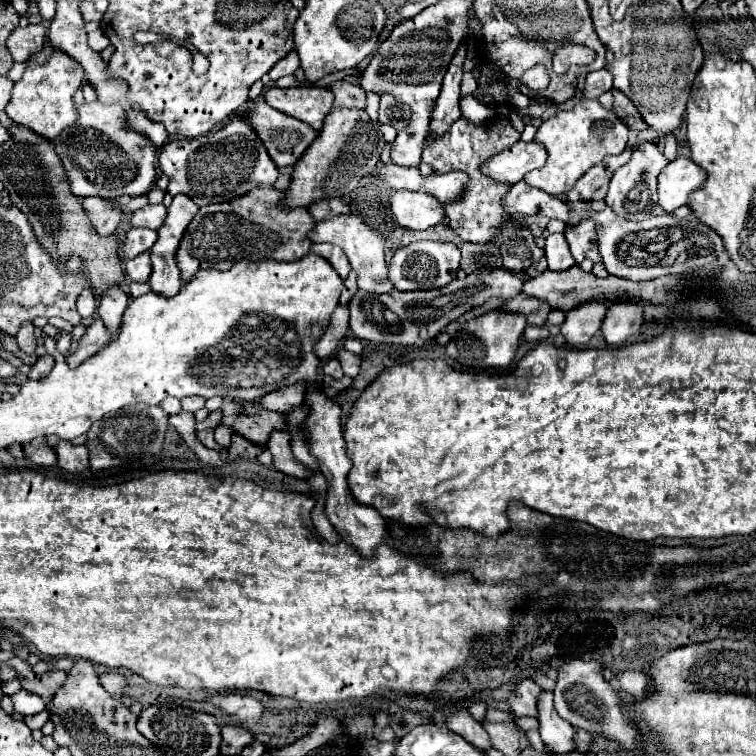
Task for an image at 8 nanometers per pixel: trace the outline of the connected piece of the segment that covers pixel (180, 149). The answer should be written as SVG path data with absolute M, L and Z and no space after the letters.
M235 117L223 129L197 139L173 139L165 143L159 153L159 167L165 175L169 175L167 191L171 195L185 193L199 207L237 199L253 187L269 187L279 175L277 165L245 117Z

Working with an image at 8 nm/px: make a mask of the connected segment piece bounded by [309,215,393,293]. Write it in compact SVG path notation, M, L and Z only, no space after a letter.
M339 215L339 217L331 217L327 221L319 221L317 227L309 233L309 239L313 243L333 243L339 245L345 255L349 257L351 269L357 271L357 287L369 293L387 293L393 289L393 285L389 283L387 277L387 253L385 253L385 243L383 239L371 231L361 217L357 215Z

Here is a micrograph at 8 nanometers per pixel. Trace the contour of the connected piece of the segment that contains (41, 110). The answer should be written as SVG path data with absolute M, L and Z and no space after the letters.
M43 47L41 51L33 53L25 63L27 69L23 77L15 83L5 113L17 125L31 129L45 139L55 139L77 119L73 95L77 89L81 89L81 83L85 81L83 67L63 51L57 51L55 47Z

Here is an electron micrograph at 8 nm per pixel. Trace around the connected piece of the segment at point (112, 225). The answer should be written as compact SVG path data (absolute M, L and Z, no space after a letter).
M85 197L83 203L85 203L85 209L89 213L89 219L95 225L95 229L97 229L99 235L111 235L117 229L119 221L123 219L121 207L117 207L109 199Z

